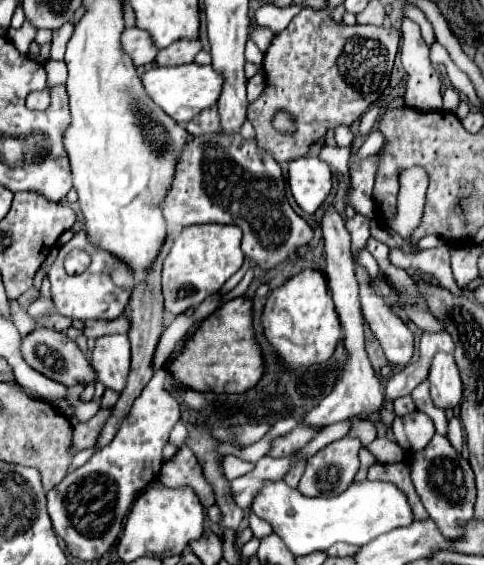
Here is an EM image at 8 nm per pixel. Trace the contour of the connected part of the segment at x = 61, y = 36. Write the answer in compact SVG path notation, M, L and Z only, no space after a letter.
M71 24L71 30L67 30L67 28L55 30L55 60L63 60L65 44L71 38L71 32L73 32L73 24Z

